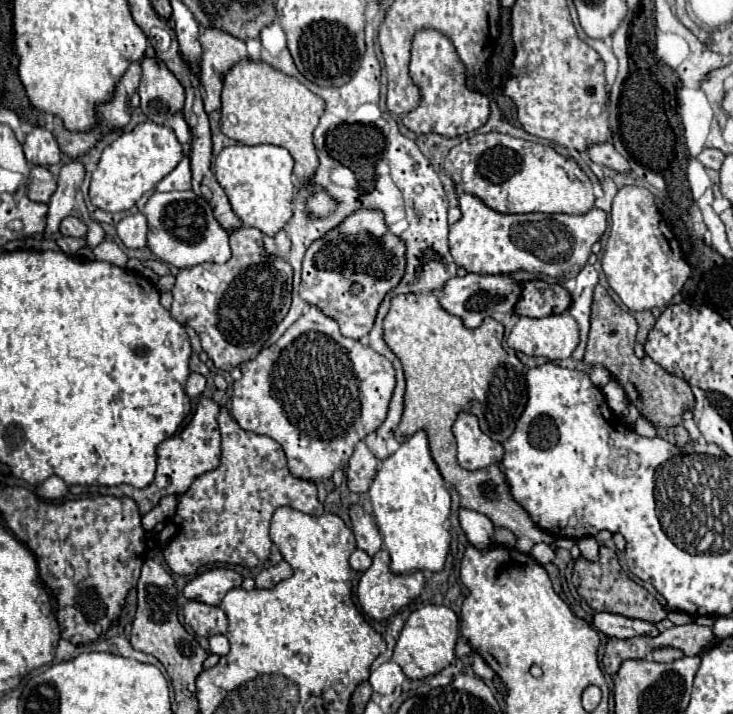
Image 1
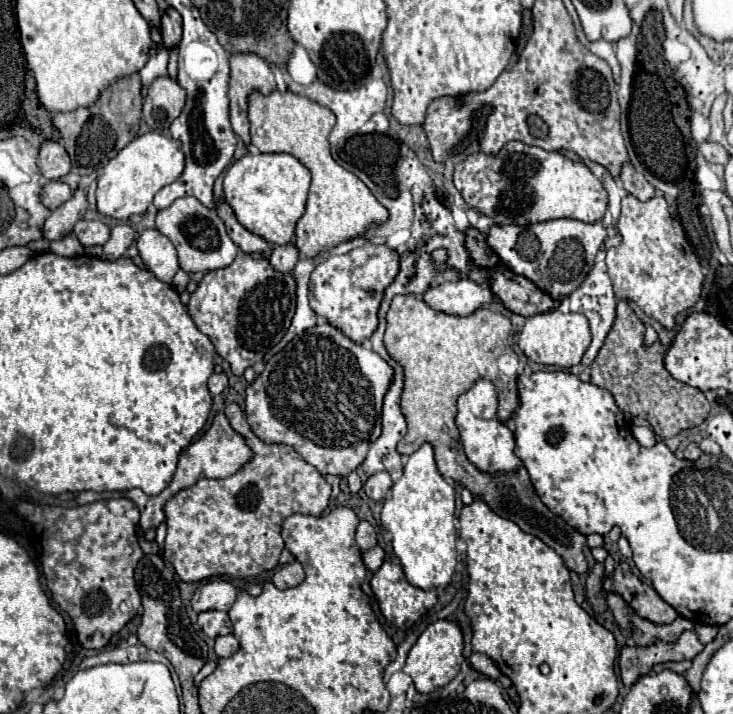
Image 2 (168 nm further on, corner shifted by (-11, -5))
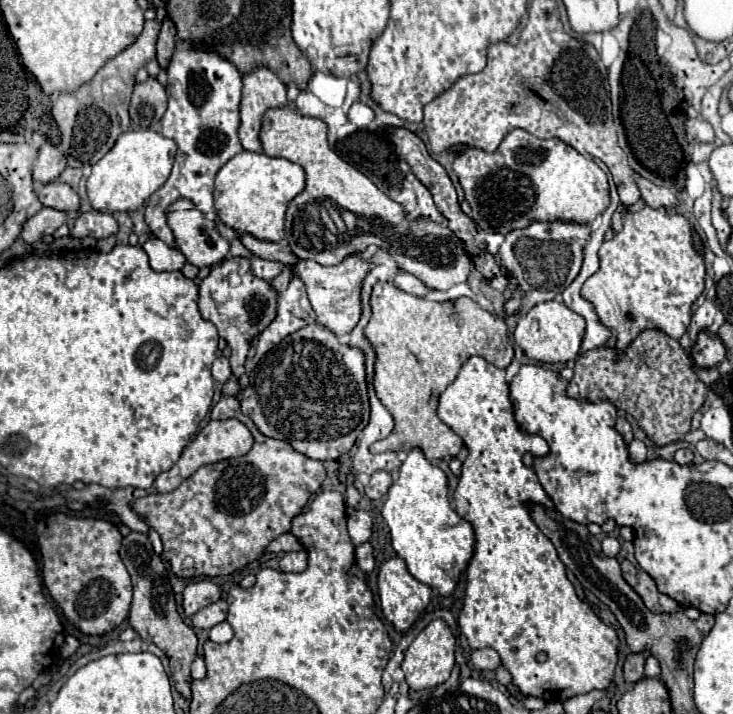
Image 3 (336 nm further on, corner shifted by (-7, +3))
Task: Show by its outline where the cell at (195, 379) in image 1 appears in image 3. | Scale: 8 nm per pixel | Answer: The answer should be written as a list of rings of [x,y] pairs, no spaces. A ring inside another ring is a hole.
[[[218,357],[214,363],[212,363],[212,377],[218,381],[218,383],[226,383],[228,377],[230,377],[230,363],[226,357]]]

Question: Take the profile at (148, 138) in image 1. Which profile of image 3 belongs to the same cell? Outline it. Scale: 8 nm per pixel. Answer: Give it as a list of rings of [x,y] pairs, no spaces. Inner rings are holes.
[[[152,129],[122,133],[116,145],[92,167],[92,175],[86,183],[92,207],[102,213],[136,211],[160,185],[166,183],[174,157],[176,143],[172,143],[172,139],[164,137],[162,133],[156,133]]]

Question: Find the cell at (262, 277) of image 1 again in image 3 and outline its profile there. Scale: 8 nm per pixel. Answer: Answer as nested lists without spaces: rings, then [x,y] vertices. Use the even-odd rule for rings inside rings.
[[[248,257],[224,259],[222,263],[210,269],[208,277],[202,279],[198,287],[200,315],[216,325],[218,335],[226,339],[228,347],[232,349],[230,365],[236,377],[244,373],[244,361],[250,343],[268,327],[268,323],[272,323],[272,319],[276,319],[276,307],[278,307],[278,291],[270,285],[270,281],[252,275]]]

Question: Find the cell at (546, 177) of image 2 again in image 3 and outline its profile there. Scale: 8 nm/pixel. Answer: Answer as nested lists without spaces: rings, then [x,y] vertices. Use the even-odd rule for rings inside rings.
[[[524,129],[510,131],[494,153],[470,147],[454,159],[454,173],[460,179],[466,201],[472,205],[472,219],[480,229],[498,231],[502,235],[512,229],[528,227],[532,221],[576,221],[592,223],[610,205],[610,191],[606,173],[592,161],[568,147],[560,139],[538,139]]]

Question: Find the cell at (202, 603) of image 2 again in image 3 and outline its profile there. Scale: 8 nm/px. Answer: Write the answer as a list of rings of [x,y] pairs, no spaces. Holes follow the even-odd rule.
[[[210,579],[192,581],[184,589],[184,611],[186,611],[186,615],[194,615],[202,607],[216,603],[220,597],[222,597],[220,585],[212,583]]]

